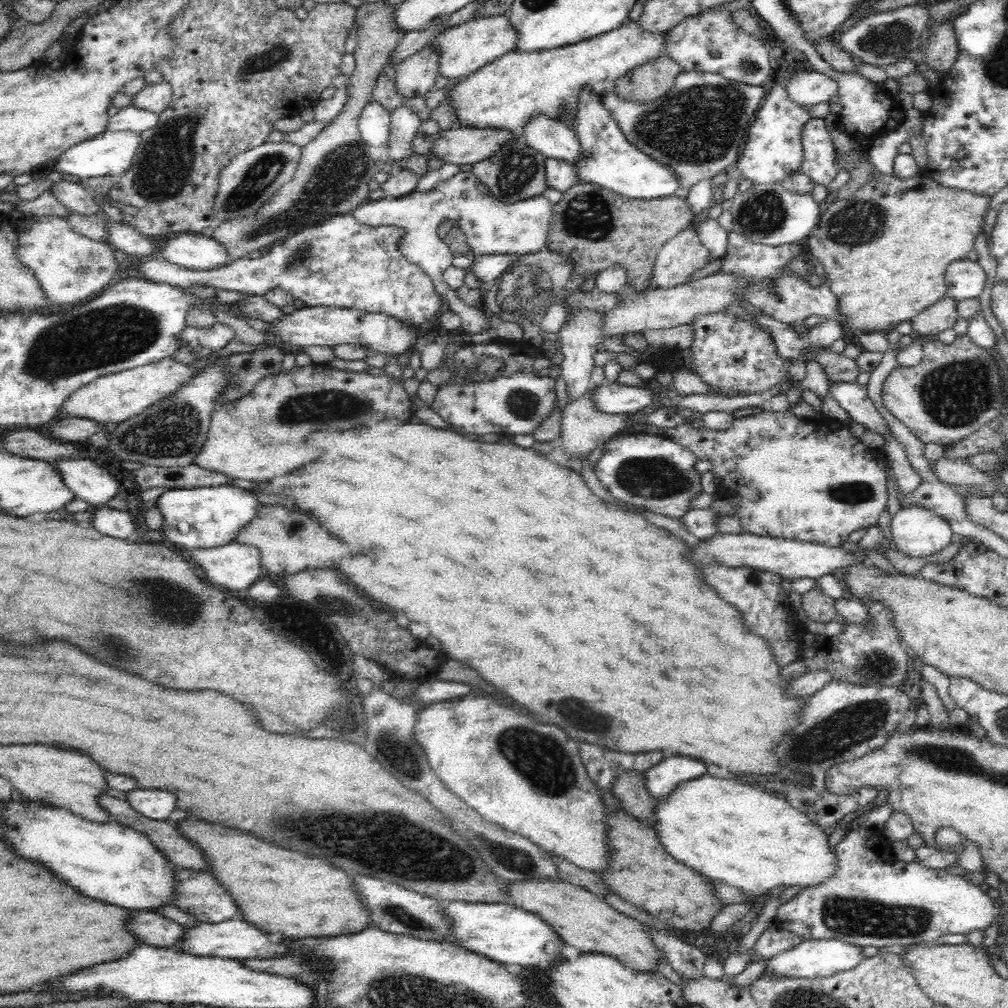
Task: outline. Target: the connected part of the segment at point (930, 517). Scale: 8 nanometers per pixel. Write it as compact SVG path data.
M908 506L890 516L891 544L906 556L924 558L938 554L953 535L948 522L922 506Z

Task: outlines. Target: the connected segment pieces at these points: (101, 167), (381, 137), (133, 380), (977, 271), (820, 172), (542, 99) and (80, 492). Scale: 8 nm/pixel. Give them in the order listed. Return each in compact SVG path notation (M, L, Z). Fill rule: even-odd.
M119 130L116 132L102 132L102 134L90 140L85 140L71 146L63 152L53 164L56 168L66 174L78 176L78 178L98 178L98 176L112 176L118 179L126 170L130 170L134 162L134 154L142 142L139 132Z
M372 98L361 110L358 130L362 142L368 146L387 146L389 142L389 118L391 111Z
M163 358L144 366L106 374L95 378L70 395L59 409L55 419L80 418L100 423L100 425L116 425L141 414L144 409L161 401L162 398L168 398L170 394L174 394L174 391L184 386L185 382L197 373L197 370L190 369L186 364L178 363L171 358Z
M961 258L945 268L945 297L956 301L977 298L982 292L985 275L977 261Z
M809 118L799 134L803 148L800 171L816 186L827 188L837 175L834 147L823 118Z
M637 22L623 23L610 32L582 41L546 51L511 51L470 76L457 79L445 92L445 100L453 108L451 111L457 120L457 128L486 130L489 127L517 132L534 113L546 114L551 119L562 111L573 116L578 95L584 86L590 85L596 95L605 95L615 90L615 82L625 72L666 54L664 33L650 34L641 30Z
M62 458L49 464L61 475L61 481L71 490L73 496L85 500L90 509L104 506L103 503L112 498L118 490L119 484L114 477L88 458Z

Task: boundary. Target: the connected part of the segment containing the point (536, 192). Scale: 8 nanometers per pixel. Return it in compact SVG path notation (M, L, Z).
M518 135L509 138L501 148L487 159L474 163L471 171L486 186L492 196L506 204L540 196L547 190L544 168L545 157L527 145L525 139Z

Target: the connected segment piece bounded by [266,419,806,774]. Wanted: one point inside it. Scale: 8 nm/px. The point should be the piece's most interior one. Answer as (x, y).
(471, 539)

